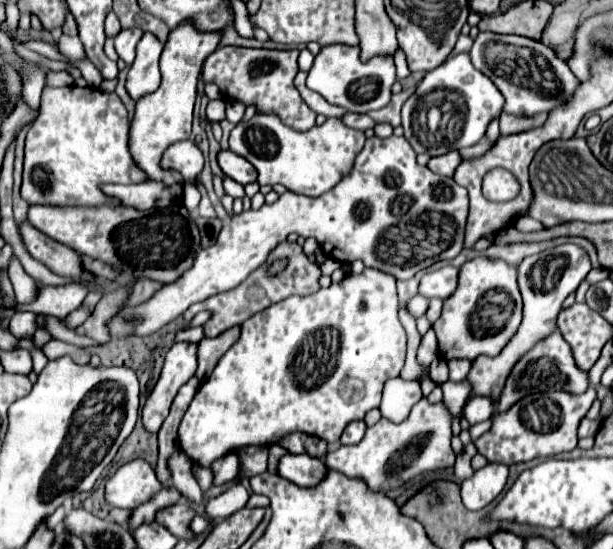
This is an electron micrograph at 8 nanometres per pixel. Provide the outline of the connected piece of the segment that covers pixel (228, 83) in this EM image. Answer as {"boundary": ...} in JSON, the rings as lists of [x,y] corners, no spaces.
{"boundary":[[[221,46],[217,48],[203,66],[203,84],[215,84],[219,88],[219,92],[225,96],[225,100],[237,100],[243,102],[245,106],[255,106],[259,114],[277,114],[279,120],[299,132],[305,132],[309,128],[315,126],[315,118],[317,114],[303,102],[303,98],[299,96],[297,88],[293,86],[293,78],[299,72],[297,68],[297,56],[299,50],[269,50],[269,48],[243,48],[243,46]]]}

